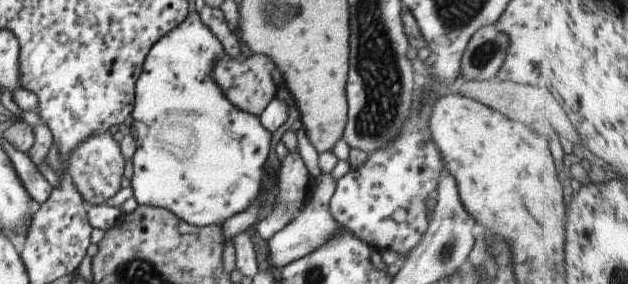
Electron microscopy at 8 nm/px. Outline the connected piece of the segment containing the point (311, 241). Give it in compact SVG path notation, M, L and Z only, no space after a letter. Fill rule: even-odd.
M331 175L318 176L314 182L312 193L310 193L310 199L305 204L302 213L268 243L269 255L267 258L271 267L284 268L286 265L308 256L316 249L323 247L331 238L340 236L341 231L344 234L351 233L346 227L335 221L330 213L330 202L333 193L334 180Z

